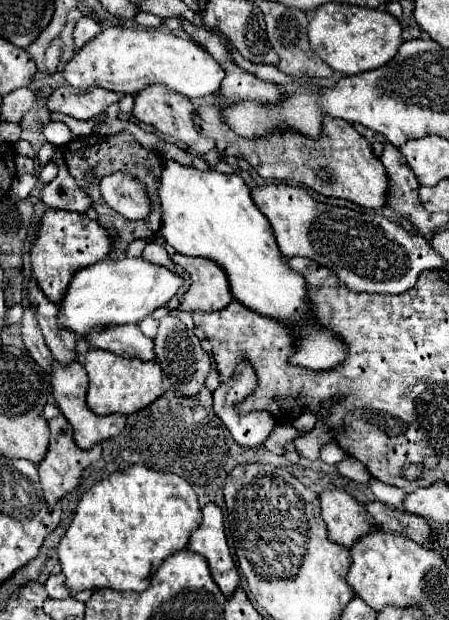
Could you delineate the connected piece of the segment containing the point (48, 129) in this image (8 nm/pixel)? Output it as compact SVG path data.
M50 120L42 126L42 136L52 146L64 146L66 144L66 132L68 132L68 128L64 122L52 122Z

